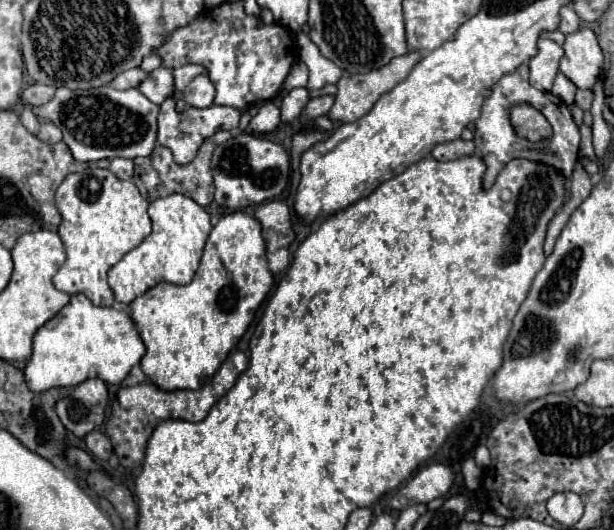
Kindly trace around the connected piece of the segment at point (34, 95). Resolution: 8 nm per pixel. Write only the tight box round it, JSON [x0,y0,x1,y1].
[21,84,55,106]

